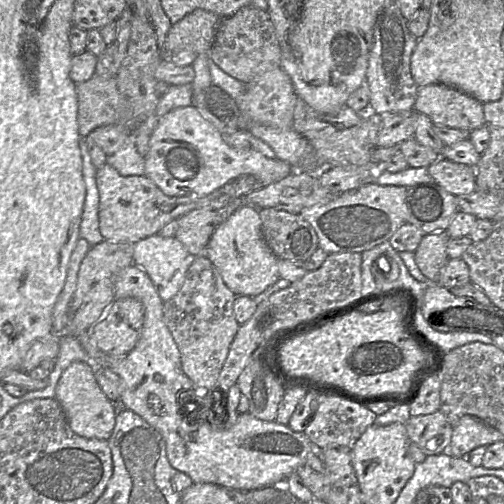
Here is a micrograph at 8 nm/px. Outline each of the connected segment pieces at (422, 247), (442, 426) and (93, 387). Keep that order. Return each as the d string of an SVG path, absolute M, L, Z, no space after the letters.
M446 231L426 234L414 252L418 268L430 283L438 284L439 273L449 260L446 250L449 239Z
M441 411L410 417L405 426L412 444L427 456L443 453L450 444L453 426Z
M73 362L63 372L57 386L56 397L66 420L77 435L98 440L108 440L115 426L114 404L103 393L94 376L91 362Z

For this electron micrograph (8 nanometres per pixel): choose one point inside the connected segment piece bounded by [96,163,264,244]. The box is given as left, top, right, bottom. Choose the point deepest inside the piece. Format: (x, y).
(131, 208)

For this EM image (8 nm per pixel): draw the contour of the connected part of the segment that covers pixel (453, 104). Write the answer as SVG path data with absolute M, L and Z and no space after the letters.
M446 84L419 86L413 108L428 116L434 124L473 130L484 125L483 103L465 92Z

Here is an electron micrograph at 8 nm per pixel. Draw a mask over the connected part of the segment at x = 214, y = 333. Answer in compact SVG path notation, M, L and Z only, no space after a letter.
M197 255L186 272L179 292L172 299L164 302L164 319L179 349L182 370L196 386L197 407L209 408L208 411L203 411L203 419L206 419L209 424L210 418L223 419L225 417L224 407L227 393L218 388L218 377L240 326L233 311L235 299L236 295L225 285L220 273L208 257Z

